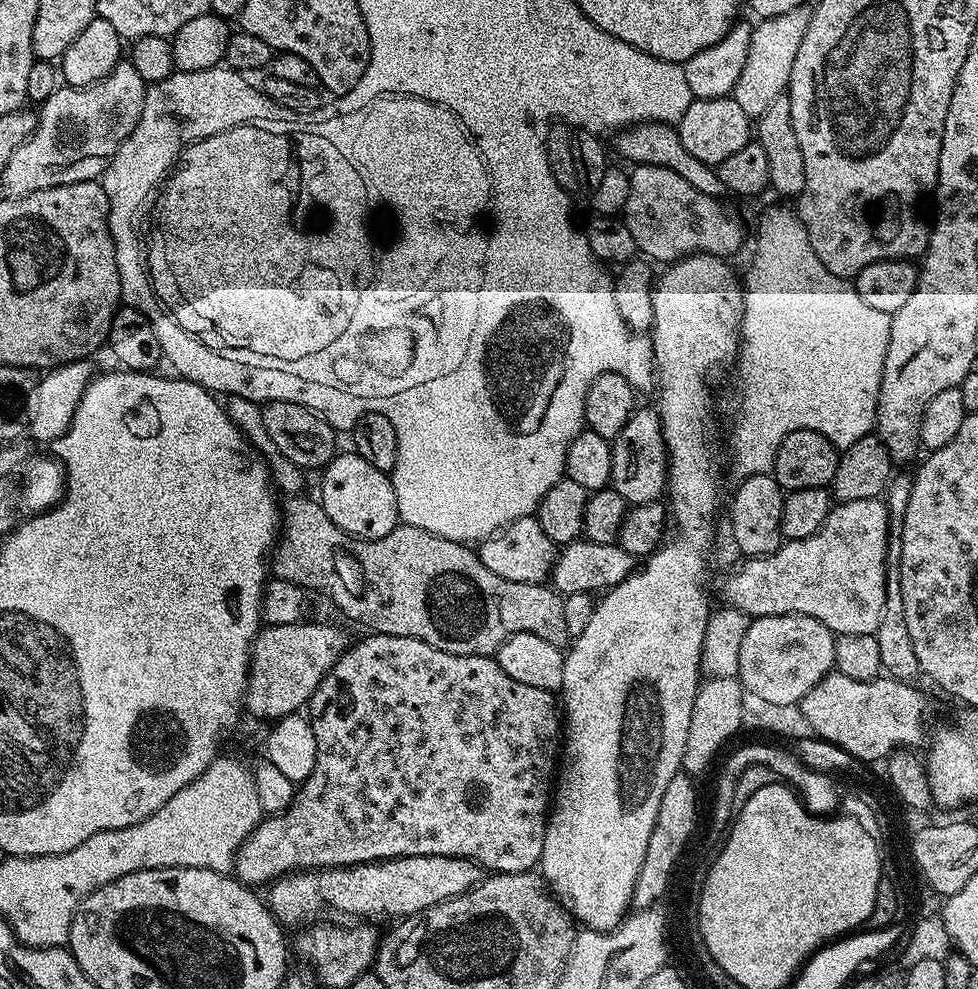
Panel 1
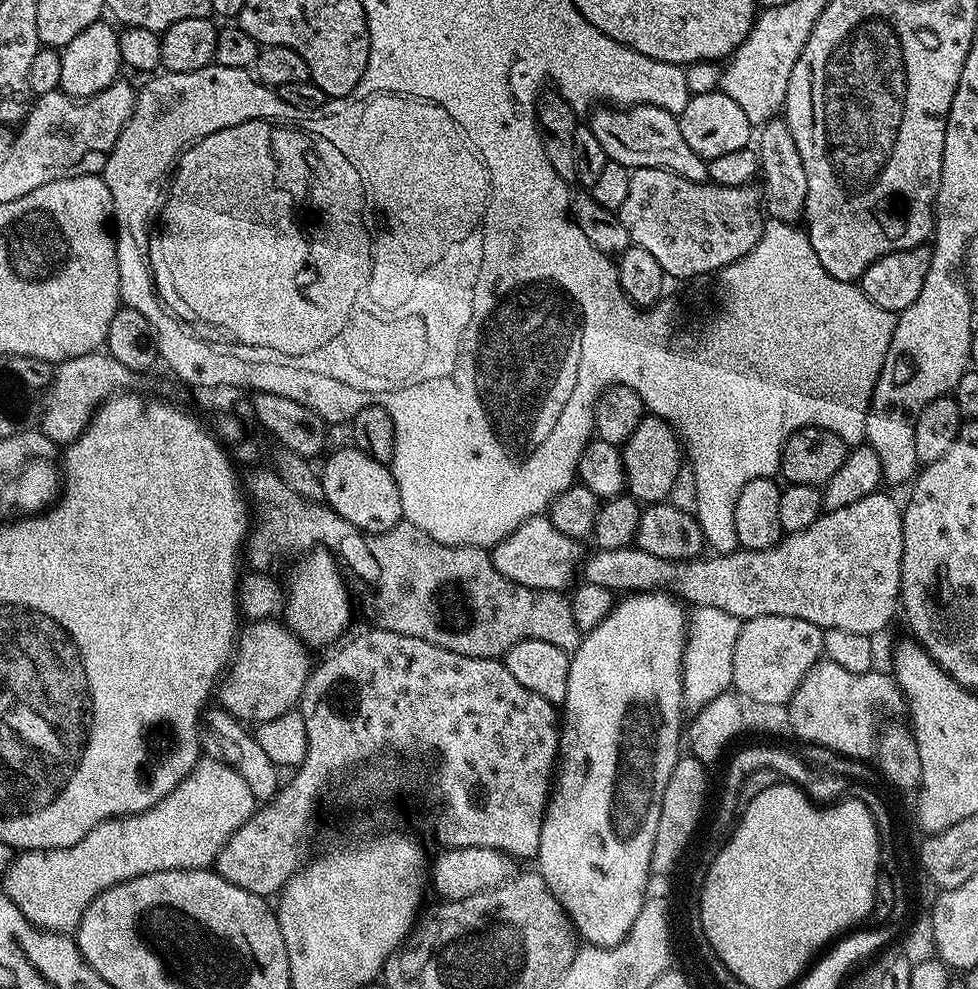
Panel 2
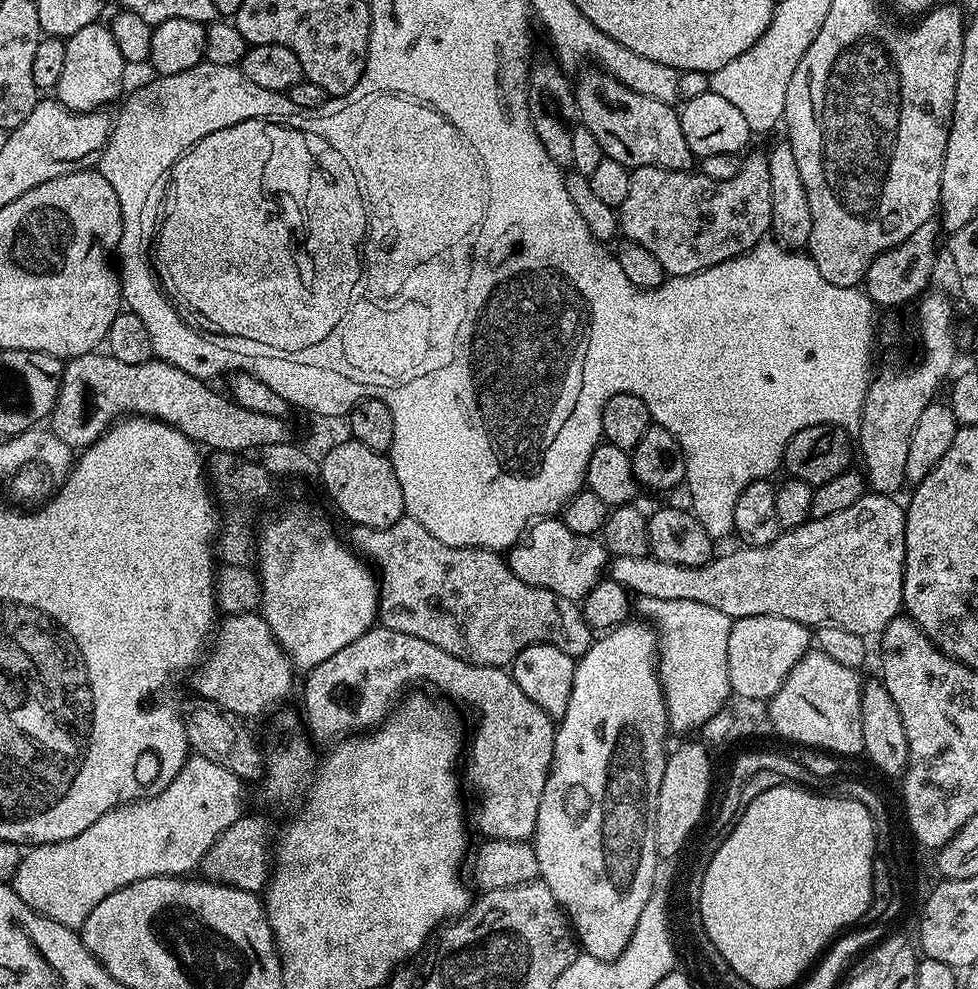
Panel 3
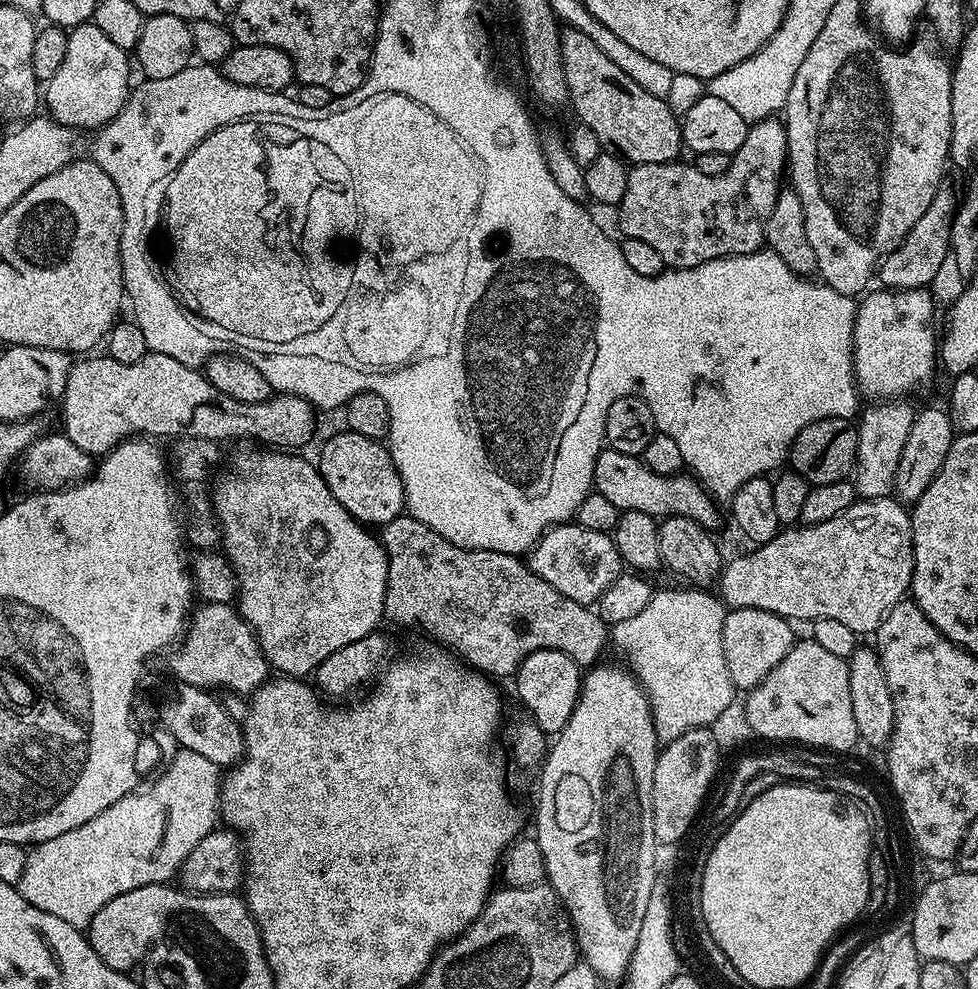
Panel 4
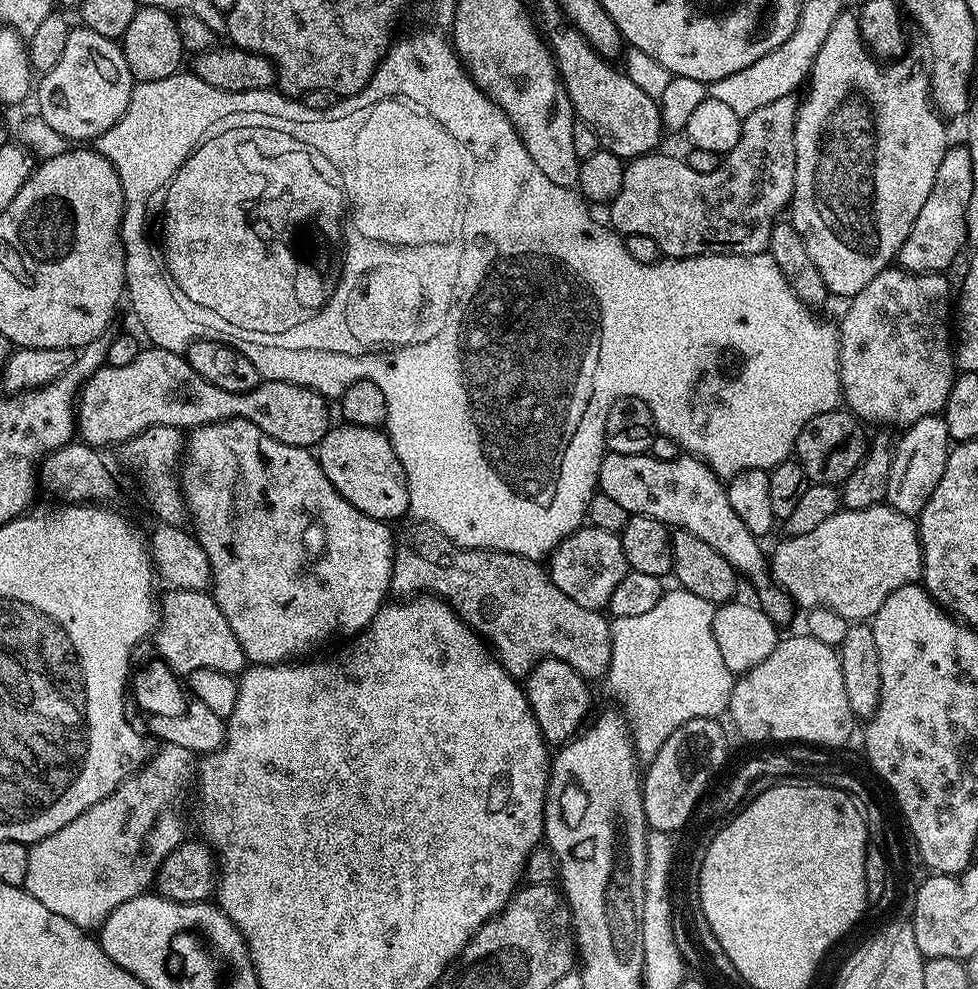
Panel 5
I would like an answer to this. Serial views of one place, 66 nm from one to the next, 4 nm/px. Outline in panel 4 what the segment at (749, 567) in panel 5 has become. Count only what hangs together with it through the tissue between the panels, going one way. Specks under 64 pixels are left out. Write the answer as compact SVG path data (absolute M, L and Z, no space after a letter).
M605 447L594 462L594 491L603 494L621 512L638 510L657 518L665 516L685 516L698 522L703 528L712 530L719 522L716 513L717 501L713 500L699 480L691 474L661 474L645 466L640 456L622 454L618 450Z

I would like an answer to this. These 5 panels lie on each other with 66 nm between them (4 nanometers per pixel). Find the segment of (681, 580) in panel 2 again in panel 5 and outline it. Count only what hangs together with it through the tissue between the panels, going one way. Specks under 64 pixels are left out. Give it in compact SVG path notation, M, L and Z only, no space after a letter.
M886 502L869 508L844 508L838 510L826 522L806 534L788 536L770 552L770 576L779 584L793 605L801 609L829 608L834 614L842 614L850 622L868 622L876 612L898 590L907 584L920 580L922 570L922 550L920 549L920 529L913 517L891 508Z

